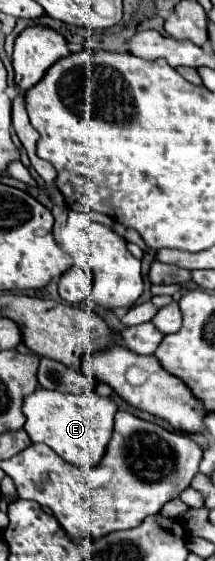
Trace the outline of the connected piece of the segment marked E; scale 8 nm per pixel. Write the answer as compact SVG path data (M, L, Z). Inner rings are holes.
M37 388L23 402L23 414L27 416L25 430L31 436L31 440L47 444L65 462L83 470L95 468L103 458L107 442L111 440L115 412L117 412L115 402L95 392L63 394L57 390Z

